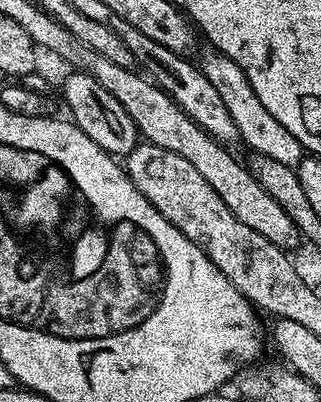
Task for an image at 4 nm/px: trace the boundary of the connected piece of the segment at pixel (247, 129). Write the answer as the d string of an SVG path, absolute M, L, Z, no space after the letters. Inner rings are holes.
M210 51L210 54L200 60L200 68L206 78L210 80L210 85L214 86L225 102L226 109L230 112L230 117L234 120L240 133L241 142L248 145L251 152L258 155L270 157L271 160L279 161L287 167L299 166L304 158L304 150L301 143L284 125L279 125L269 112L267 112L262 101L258 101L258 95L253 89L249 78L246 77L242 67L237 65L232 58L217 51Z

